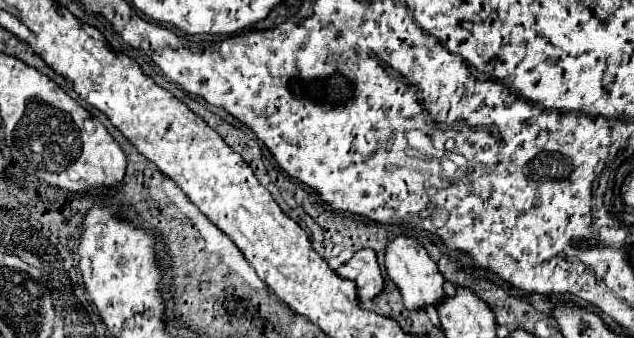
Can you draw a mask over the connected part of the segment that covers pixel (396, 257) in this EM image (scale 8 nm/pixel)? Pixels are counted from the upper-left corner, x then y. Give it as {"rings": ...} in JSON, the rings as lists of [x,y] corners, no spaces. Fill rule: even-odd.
{"rings":[[[397,237],[393,241],[389,241],[387,245],[387,257],[385,257],[385,265],[387,265],[387,273],[393,279],[393,283],[399,287],[403,303],[409,311],[421,311],[427,305],[437,307],[439,303],[443,303],[445,299],[445,291],[443,291],[443,275],[439,273],[437,265],[431,261],[431,257],[427,255],[427,251],[411,237]]]}

